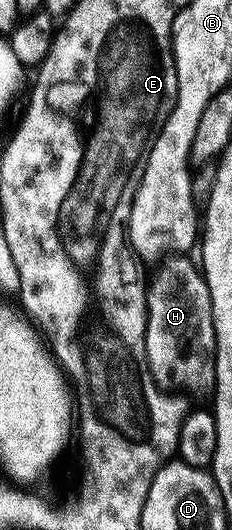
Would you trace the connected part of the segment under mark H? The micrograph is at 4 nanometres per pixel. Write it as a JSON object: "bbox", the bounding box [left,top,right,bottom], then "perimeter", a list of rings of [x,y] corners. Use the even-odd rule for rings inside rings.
{"bbox":[146,257,216,397],"perimeter":[[[170,257],[157,268],[154,280],[149,280],[146,292],[146,364],[150,366],[150,376],[159,388],[191,397],[194,393],[206,394],[216,381],[214,364],[214,318],[212,317],[212,297],[206,284],[206,276],[186,257]]]}

